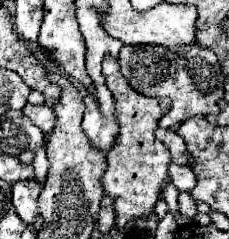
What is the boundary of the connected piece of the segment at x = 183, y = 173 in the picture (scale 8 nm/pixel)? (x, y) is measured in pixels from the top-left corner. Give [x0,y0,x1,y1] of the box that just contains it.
[168,162,194,192]

